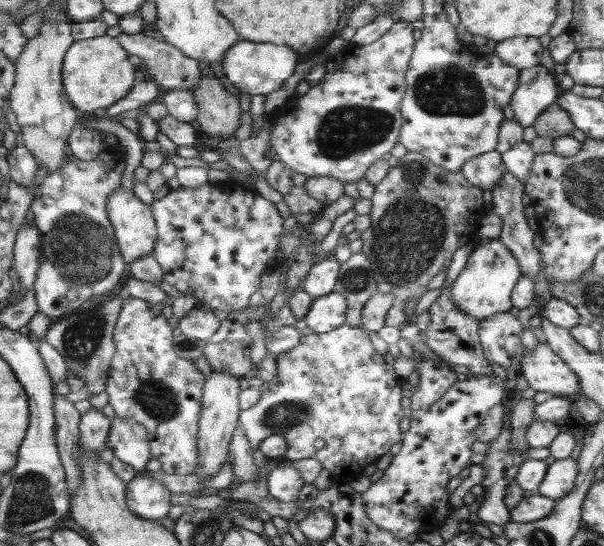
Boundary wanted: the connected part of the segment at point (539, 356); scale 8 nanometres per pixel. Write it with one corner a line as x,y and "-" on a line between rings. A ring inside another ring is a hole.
539,343
535,350
526,350
518,372
536,392
550,392
571,400
576,400
580,395
579,377
546,344

